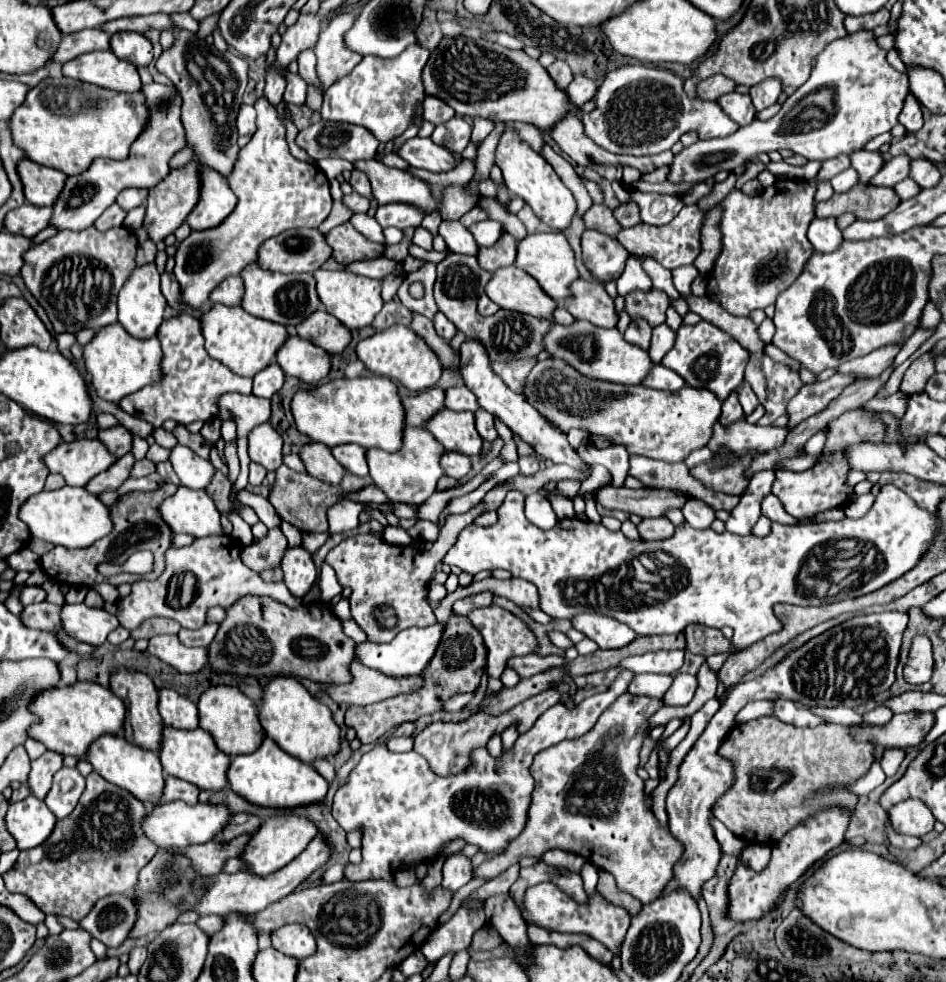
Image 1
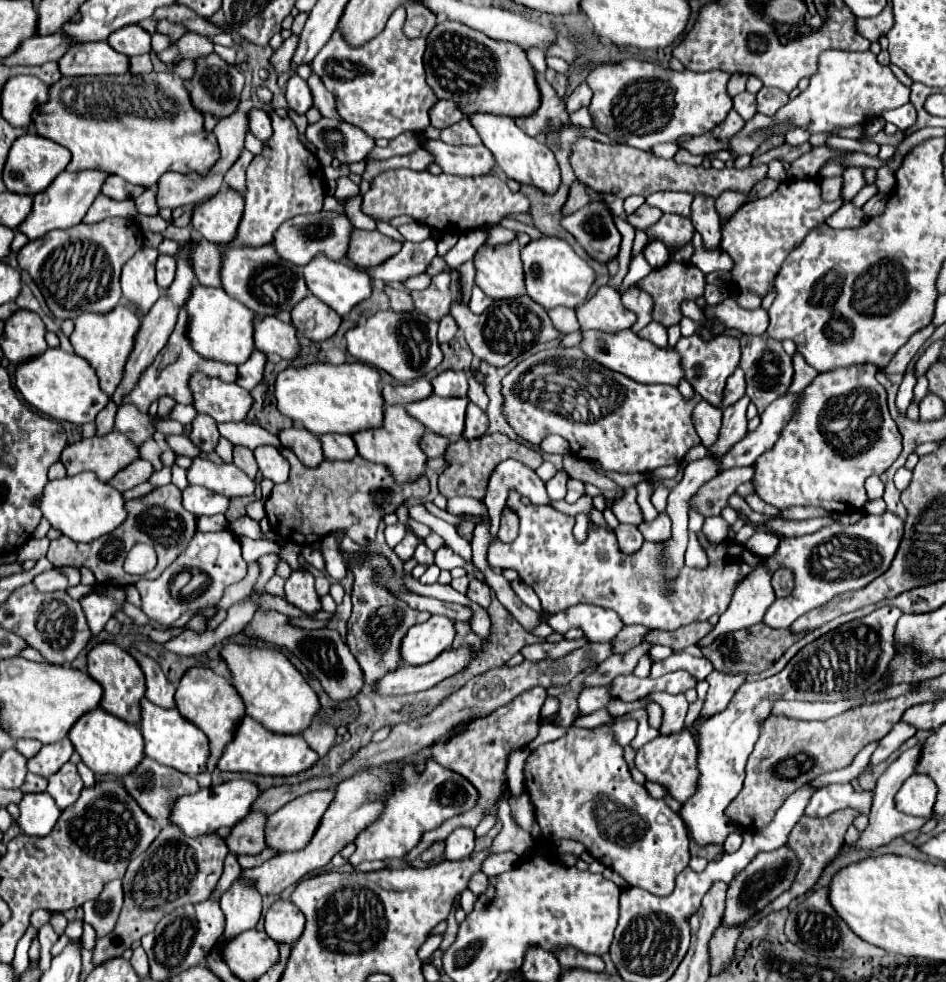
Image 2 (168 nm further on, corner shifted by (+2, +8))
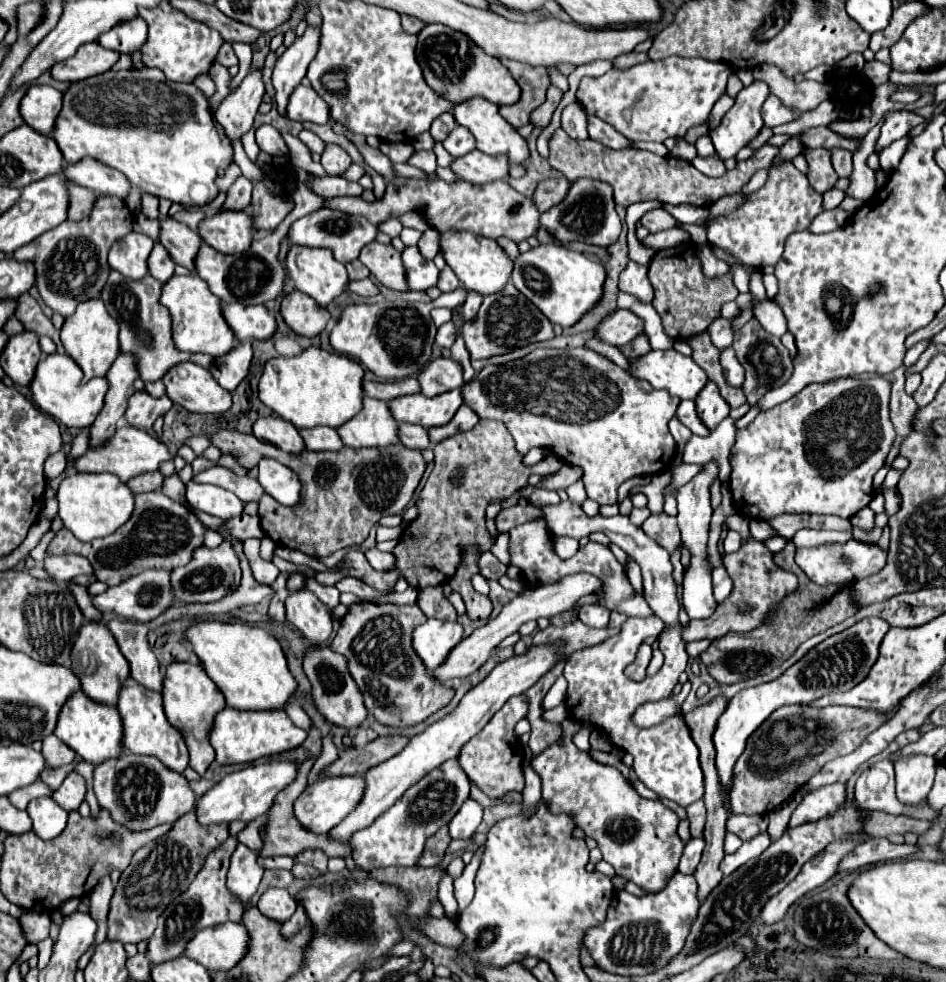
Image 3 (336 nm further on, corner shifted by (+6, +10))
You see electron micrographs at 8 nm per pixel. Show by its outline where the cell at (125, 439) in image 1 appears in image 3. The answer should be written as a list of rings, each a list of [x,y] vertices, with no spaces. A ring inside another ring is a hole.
[[[136,391],[128,401],[124,421],[132,427],[142,427],[142,429],[150,431],[154,421],[158,417],[164,417],[172,409],[172,405],[174,403],[166,395],[160,399],[154,399],[146,391]]]

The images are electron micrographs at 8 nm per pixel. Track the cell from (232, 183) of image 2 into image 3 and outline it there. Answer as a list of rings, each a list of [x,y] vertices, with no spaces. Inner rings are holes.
[[[240,175],[228,189],[224,209],[246,209],[250,205],[250,193],[252,193],[252,183]]]

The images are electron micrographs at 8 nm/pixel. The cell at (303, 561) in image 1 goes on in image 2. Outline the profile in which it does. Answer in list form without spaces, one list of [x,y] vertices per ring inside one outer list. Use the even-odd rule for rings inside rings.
[[[294,571],[290,575],[290,579],[286,581],[284,589],[286,589],[286,601],[292,603],[294,607],[298,607],[300,611],[304,611],[306,615],[316,615],[318,611],[322,611],[320,597],[314,589],[312,573]]]

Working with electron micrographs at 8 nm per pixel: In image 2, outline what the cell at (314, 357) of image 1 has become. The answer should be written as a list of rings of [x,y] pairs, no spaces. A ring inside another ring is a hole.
[[[260,317],[254,319],[254,345],[262,353],[276,353],[282,359],[298,357],[300,345],[296,337],[296,329],[292,323],[282,323],[276,317]]]

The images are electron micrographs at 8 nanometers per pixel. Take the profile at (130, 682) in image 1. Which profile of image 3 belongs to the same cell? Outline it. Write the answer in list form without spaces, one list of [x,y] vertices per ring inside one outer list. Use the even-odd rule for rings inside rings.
[[[84,623],[76,645],[72,649],[72,671],[76,677],[80,677],[82,681],[82,691],[104,705],[118,705],[118,697],[120,697],[120,689],[124,685],[124,681],[130,677],[130,665],[124,659],[124,655],[118,649],[116,639],[112,637],[112,633],[108,631],[106,625],[102,623]]]

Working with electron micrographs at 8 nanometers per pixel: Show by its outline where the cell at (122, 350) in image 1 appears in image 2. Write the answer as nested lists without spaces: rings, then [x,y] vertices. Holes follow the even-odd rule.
[[[118,303],[112,311],[108,311],[104,315],[96,315],[96,313],[88,311],[74,319],[74,331],[70,335],[74,353],[84,357],[92,365],[92,369],[98,375],[100,389],[108,395],[112,395],[116,391],[116,387],[122,379],[122,371],[124,371],[128,355],[134,347],[134,335],[138,333],[138,327],[140,327],[138,315],[124,303]]]

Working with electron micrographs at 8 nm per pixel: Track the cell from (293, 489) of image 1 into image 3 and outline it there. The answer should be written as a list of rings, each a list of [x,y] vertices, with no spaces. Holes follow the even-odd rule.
[[[220,429],[210,435],[210,441],[222,453],[234,453],[248,471],[258,465],[260,457],[272,457],[298,473],[302,483],[300,503],[284,507],[264,493],[258,515],[264,535],[278,545],[298,549],[312,557],[326,557],[338,549],[362,545],[382,515],[404,513],[426,469],[422,453],[404,445],[390,445],[386,449],[344,447],[340,453],[304,451],[292,455],[256,439],[252,433],[240,433],[236,429]]]

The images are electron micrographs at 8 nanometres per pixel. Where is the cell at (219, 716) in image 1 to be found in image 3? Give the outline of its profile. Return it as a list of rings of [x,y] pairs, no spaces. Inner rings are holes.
[[[170,663],[166,667],[162,697],[164,697],[164,707],[166,707],[164,713],[170,725],[180,729],[180,733],[184,733],[184,739],[190,751],[190,767],[198,771],[200,775],[204,775],[210,763],[214,761],[214,749],[210,745],[212,721],[226,707],[226,699],[222,691],[214,685],[214,681],[206,675],[206,671],[200,665]]]

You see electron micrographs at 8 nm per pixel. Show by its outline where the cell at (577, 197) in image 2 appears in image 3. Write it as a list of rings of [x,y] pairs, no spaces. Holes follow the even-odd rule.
[[[560,177],[560,179],[544,179],[538,185],[536,193],[534,193],[534,203],[536,203],[538,211],[544,213],[550,207],[554,207],[560,201],[564,201],[566,195],[568,195],[568,189],[570,189],[570,181],[566,177]]]

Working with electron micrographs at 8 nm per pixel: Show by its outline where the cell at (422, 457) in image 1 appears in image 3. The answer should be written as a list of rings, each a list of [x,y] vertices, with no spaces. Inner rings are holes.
[[[364,397],[364,409],[340,425],[338,435],[348,447],[386,447],[400,443],[398,423],[390,413],[386,401]]]

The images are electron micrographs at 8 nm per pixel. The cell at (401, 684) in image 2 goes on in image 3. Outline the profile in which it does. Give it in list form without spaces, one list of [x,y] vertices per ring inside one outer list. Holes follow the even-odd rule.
[[[576,573],[576,575],[564,577],[556,585],[540,585],[540,589],[526,589],[516,599],[512,599],[508,605],[504,605],[502,613],[496,619],[488,619],[486,625],[478,627],[470,637],[462,639],[456,645],[456,649],[450,651],[450,655],[446,657],[446,661],[440,667],[436,667],[434,671],[430,671],[430,675],[436,681],[440,681],[440,683],[444,683],[444,681],[448,681],[452,677],[468,677],[468,675],[472,675],[474,671],[478,671],[490,659],[490,655],[496,651],[496,647],[508,635],[516,633],[526,621],[540,619],[540,617],[552,617],[556,613],[562,613],[562,611],[570,609],[580,597],[594,593],[598,587],[600,587],[600,581],[594,575],[590,575],[590,573]]]

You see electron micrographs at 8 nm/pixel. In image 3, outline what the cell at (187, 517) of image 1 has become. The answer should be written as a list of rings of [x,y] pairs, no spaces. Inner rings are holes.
[[[190,481],[186,487],[186,499],[194,509],[216,515],[220,519],[232,519],[244,509],[244,503],[234,493],[216,485],[200,485],[194,481]]]

